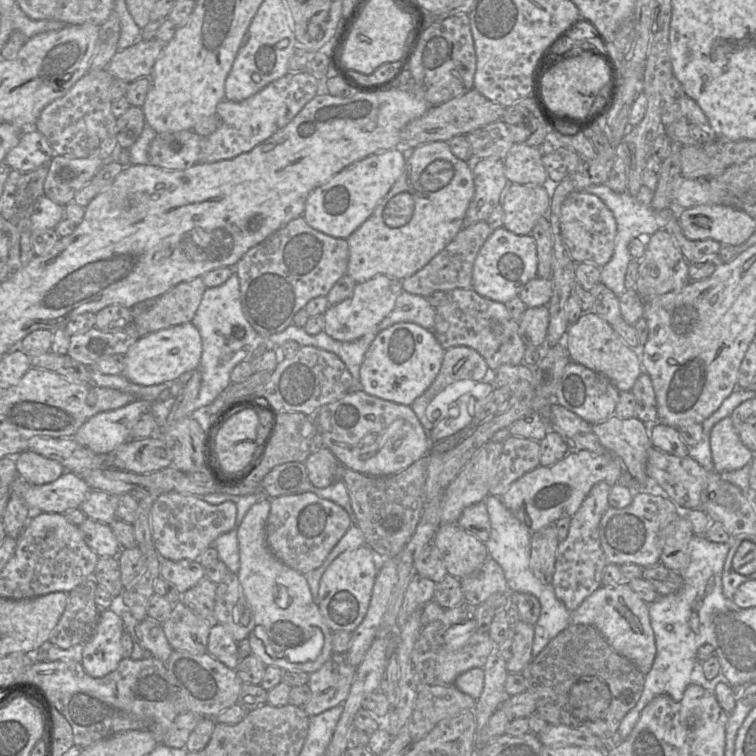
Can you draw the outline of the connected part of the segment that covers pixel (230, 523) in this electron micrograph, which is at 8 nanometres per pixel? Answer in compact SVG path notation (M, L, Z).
M163 493L157 497L151 509L151 531L162 558L196 560L217 537L234 527L237 516L235 503L227 501L212 505L201 497L180 493Z

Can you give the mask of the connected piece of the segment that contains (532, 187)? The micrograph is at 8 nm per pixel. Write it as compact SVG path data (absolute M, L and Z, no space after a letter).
M513 183L505 189L500 205L504 211L503 227L518 235L529 235L537 221L546 216L550 196L544 185Z

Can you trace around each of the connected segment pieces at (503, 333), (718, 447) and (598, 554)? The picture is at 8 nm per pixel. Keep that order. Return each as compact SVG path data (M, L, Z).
M473 289L447 291L446 298L435 308L432 332L445 350L452 346L467 346L476 350L491 370L503 364L523 362L526 345L518 334L518 323L509 315L504 303L485 298Z
M731 416L714 425L710 446L714 469L718 473L741 469L750 464L755 455L742 443Z
M605 481L593 486L578 511L571 517L568 536L557 548L552 587L556 597L570 612L577 609L588 596L602 586L602 574L607 561L599 539L599 523L610 507L610 489L611 486Z

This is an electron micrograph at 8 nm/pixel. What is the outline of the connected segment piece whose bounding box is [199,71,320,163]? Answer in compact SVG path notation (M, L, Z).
M290 71L243 101L222 100L216 107L221 124L212 134L202 137L199 163L231 159L249 152L285 127L318 94L319 88L320 81L308 71Z

